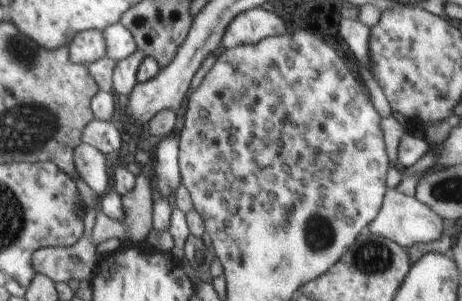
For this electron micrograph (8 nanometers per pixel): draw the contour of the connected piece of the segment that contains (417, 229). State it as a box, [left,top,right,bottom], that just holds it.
[367,188,444,249]

